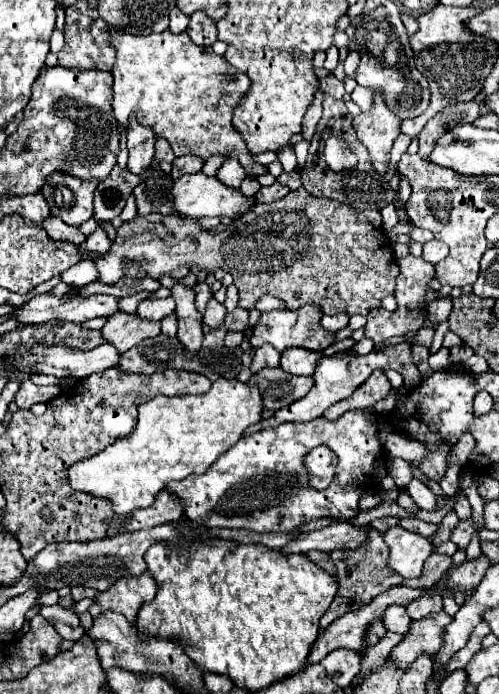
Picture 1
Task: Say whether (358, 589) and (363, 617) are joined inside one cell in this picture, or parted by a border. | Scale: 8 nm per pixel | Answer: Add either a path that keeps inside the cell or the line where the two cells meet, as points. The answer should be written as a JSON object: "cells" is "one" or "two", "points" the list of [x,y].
{"cells":"two","points":[[322,630],[328,628],[340,616],[369,604],[376,596],[389,590],[391,587],[402,585]]}

